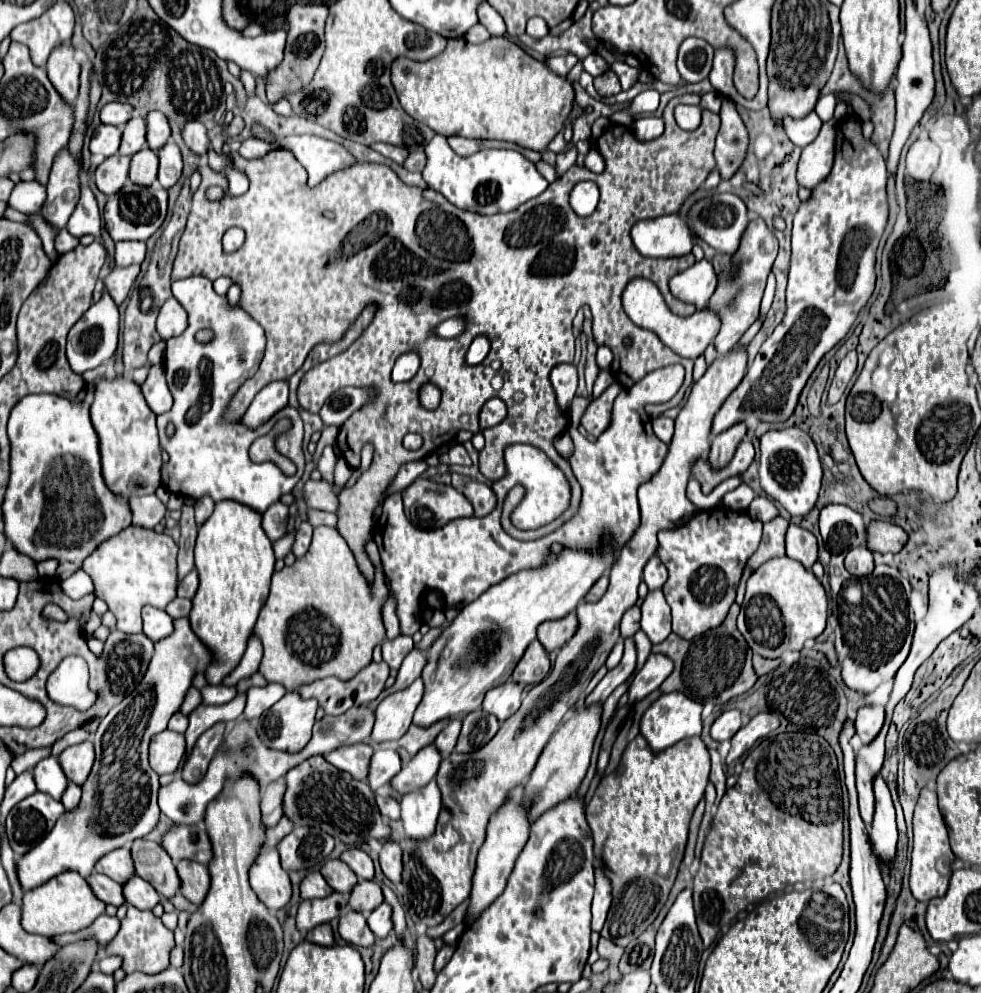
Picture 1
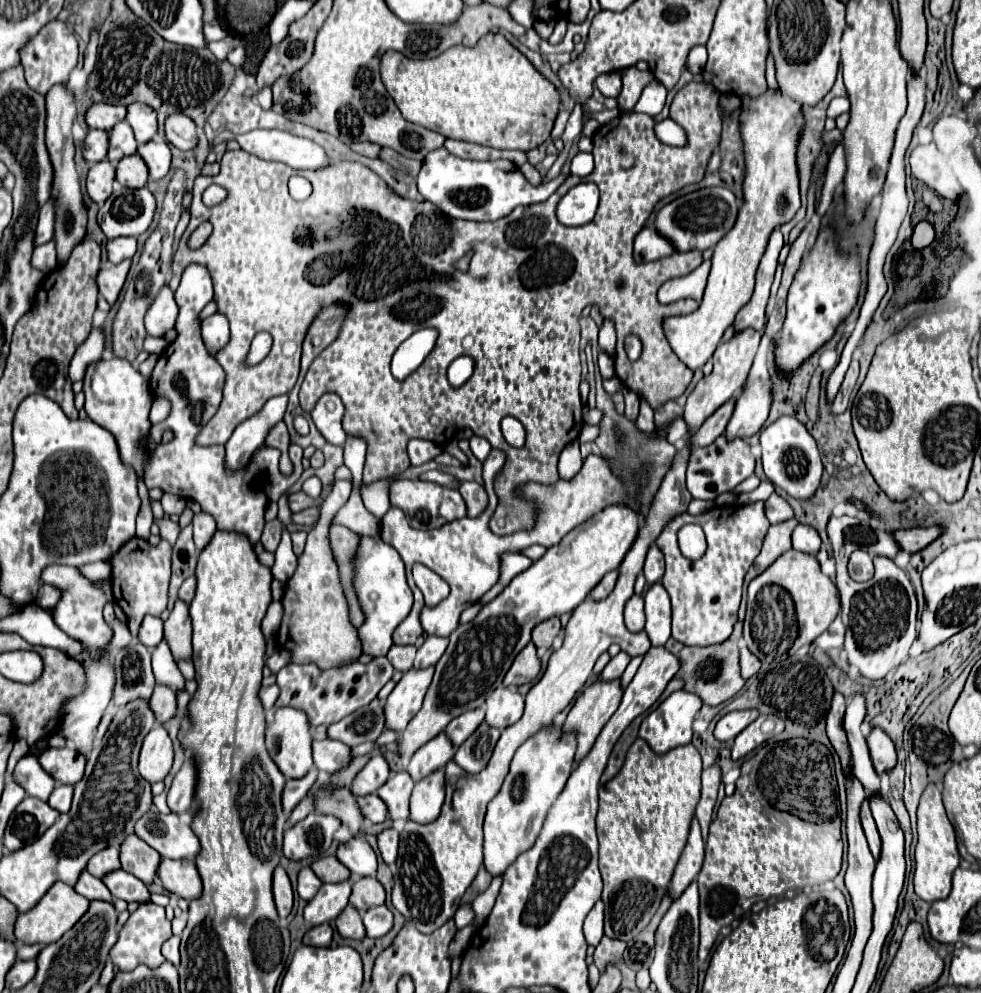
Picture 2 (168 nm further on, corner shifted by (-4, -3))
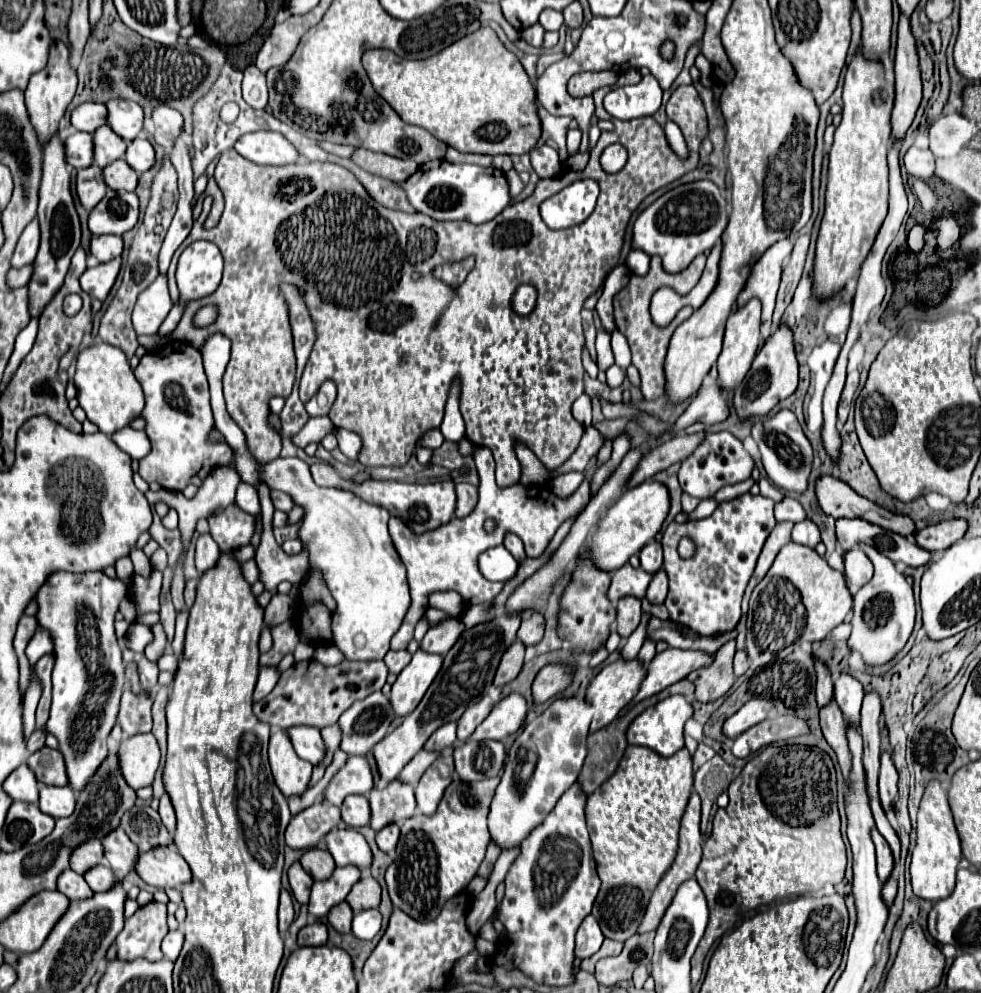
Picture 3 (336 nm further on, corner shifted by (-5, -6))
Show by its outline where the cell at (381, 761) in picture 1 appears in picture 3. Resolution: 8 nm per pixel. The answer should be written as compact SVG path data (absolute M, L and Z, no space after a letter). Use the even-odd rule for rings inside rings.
M351 756L347 764L329 782L325 796L327 802L341 806L351 794L367 794L373 788L373 772L365 756Z

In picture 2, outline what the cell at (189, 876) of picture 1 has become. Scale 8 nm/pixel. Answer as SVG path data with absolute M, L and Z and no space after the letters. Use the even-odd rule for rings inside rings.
M162 859L158 867L158 879L166 891L186 901L198 899L202 893L202 879L194 859Z

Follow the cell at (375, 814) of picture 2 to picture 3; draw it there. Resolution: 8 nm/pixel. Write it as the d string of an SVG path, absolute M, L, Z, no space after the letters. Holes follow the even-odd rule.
M349 796L341 806L343 822L351 828L367 826L371 820L371 806L365 796Z

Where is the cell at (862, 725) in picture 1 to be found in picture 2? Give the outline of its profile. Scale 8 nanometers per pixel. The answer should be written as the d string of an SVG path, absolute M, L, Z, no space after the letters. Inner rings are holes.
M872 729L872 733L868 735L868 747L870 747L870 755L872 755L872 763L878 775L888 773L890 769L896 767L896 749L892 739L882 731L882 729Z

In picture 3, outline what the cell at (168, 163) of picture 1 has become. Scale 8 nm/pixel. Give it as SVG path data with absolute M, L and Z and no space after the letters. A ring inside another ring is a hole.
M135 138L127 146L125 160L129 162L129 166L133 166L137 174L143 174L155 164L155 148L147 138Z

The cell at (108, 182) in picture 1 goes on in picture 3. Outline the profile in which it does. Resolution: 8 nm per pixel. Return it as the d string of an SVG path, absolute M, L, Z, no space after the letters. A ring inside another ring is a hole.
M95 164L77 172L77 194L81 204L91 212L105 196L107 184L103 180L103 168Z

